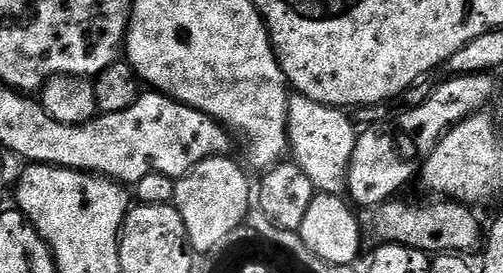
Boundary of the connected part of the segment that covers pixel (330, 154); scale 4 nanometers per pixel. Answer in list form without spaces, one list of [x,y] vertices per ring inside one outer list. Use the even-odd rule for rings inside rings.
[[[293,92],[288,98],[288,148],[290,150],[291,160],[296,162],[298,167],[302,167],[302,171],[306,171],[306,176],[310,178],[310,183],[314,183],[317,194],[325,193],[331,197],[344,197],[348,192],[348,172],[350,171],[350,159],[354,155],[354,147],[356,146],[356,138],[358,136],[357,126],[354,124],[353,118],[349,116],[343,109],[336,109],[332,105],[323,105],[322,103],[314,103],[314,99],[306,99],[301,93]]]

